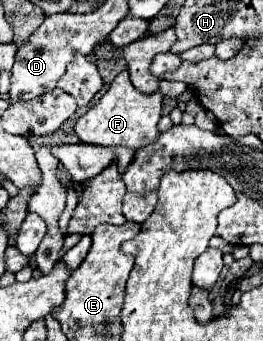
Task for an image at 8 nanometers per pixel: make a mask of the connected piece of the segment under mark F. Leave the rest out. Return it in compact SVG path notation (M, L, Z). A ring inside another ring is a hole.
M121 71L111 83L109 91L75 123L75 133L79 141L89 145L123 145L129 149L141 147L143 143L155 141L159 135L157 121L161 119L161 103L163 95L159 91L147 95L133 87L129 81L129 71Z

